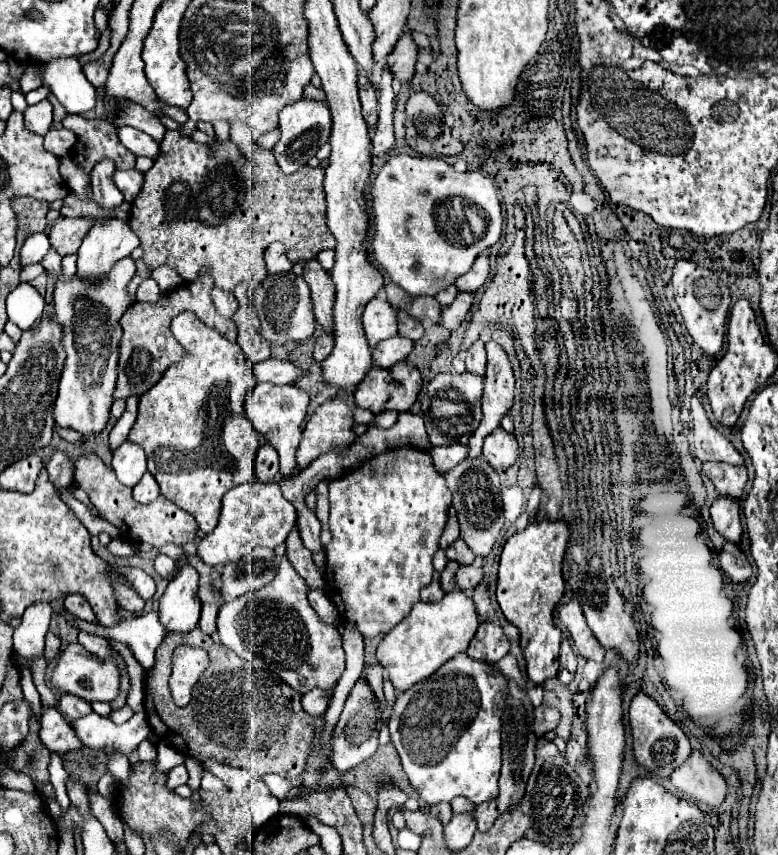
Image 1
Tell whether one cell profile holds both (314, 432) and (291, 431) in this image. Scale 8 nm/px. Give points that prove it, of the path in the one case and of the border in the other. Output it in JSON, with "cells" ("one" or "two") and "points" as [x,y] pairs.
{"cells":"two","points":[[297,471],[296,454],[303,436],[303,431]]}

